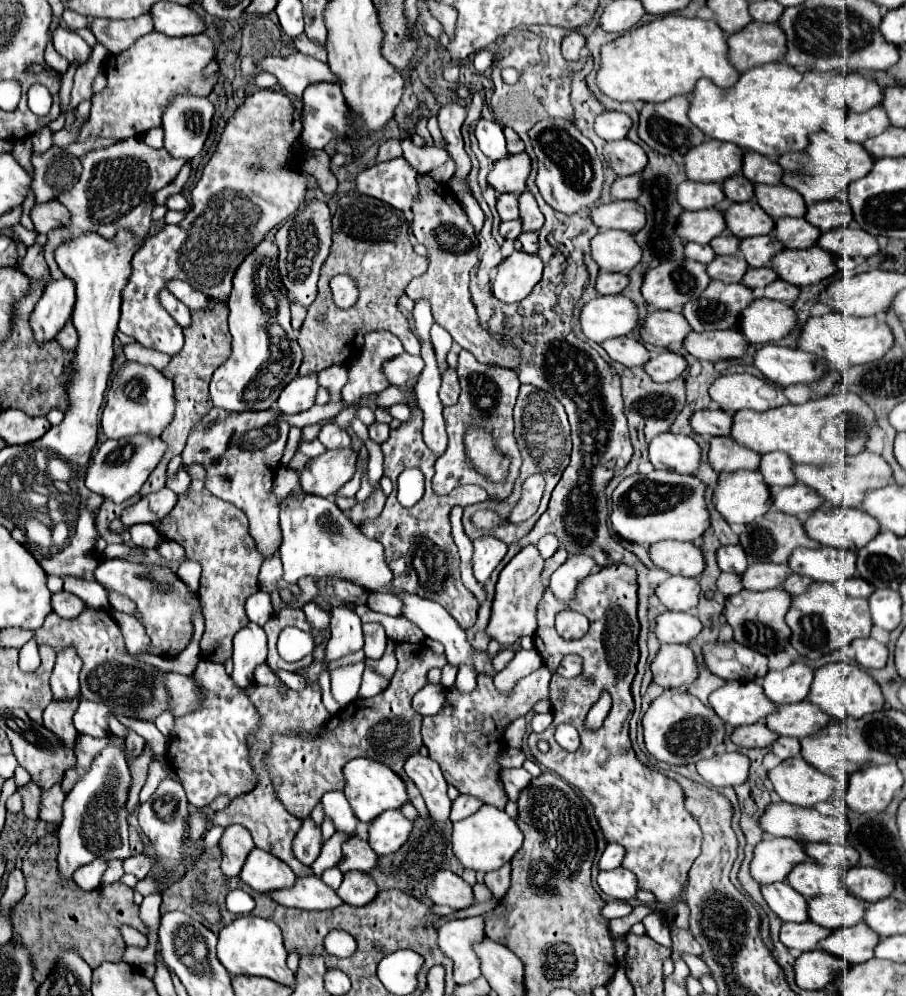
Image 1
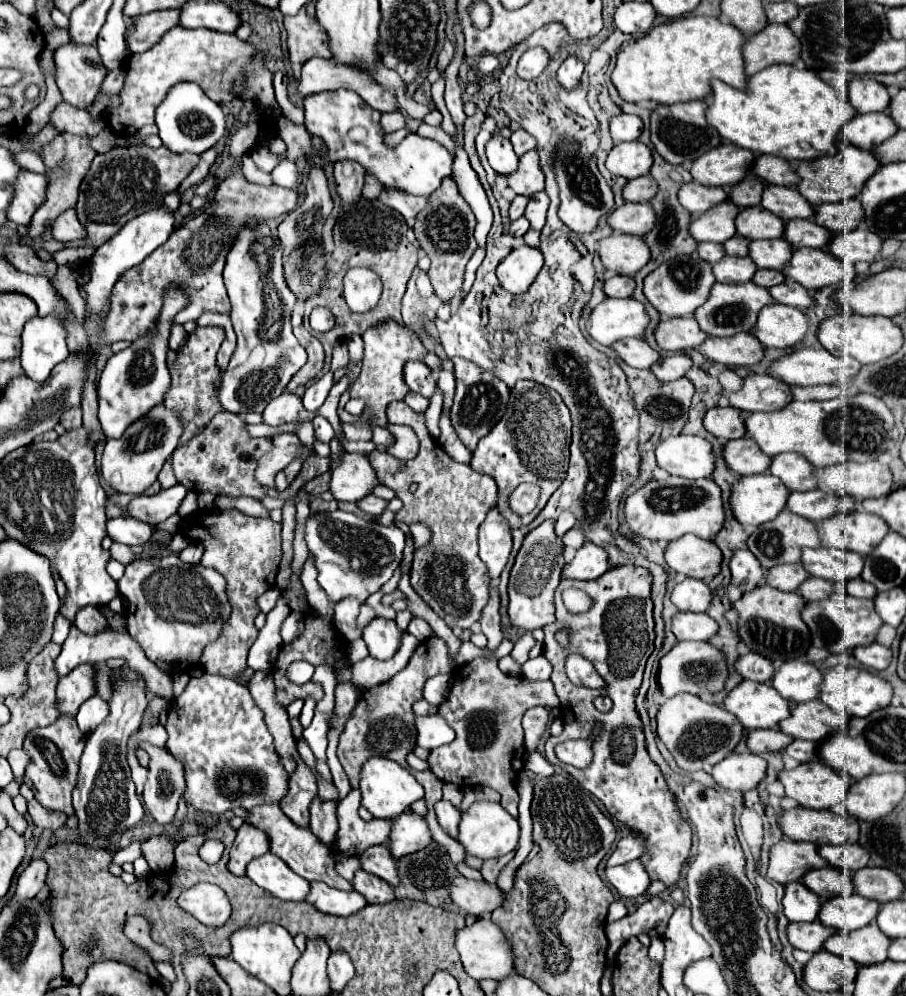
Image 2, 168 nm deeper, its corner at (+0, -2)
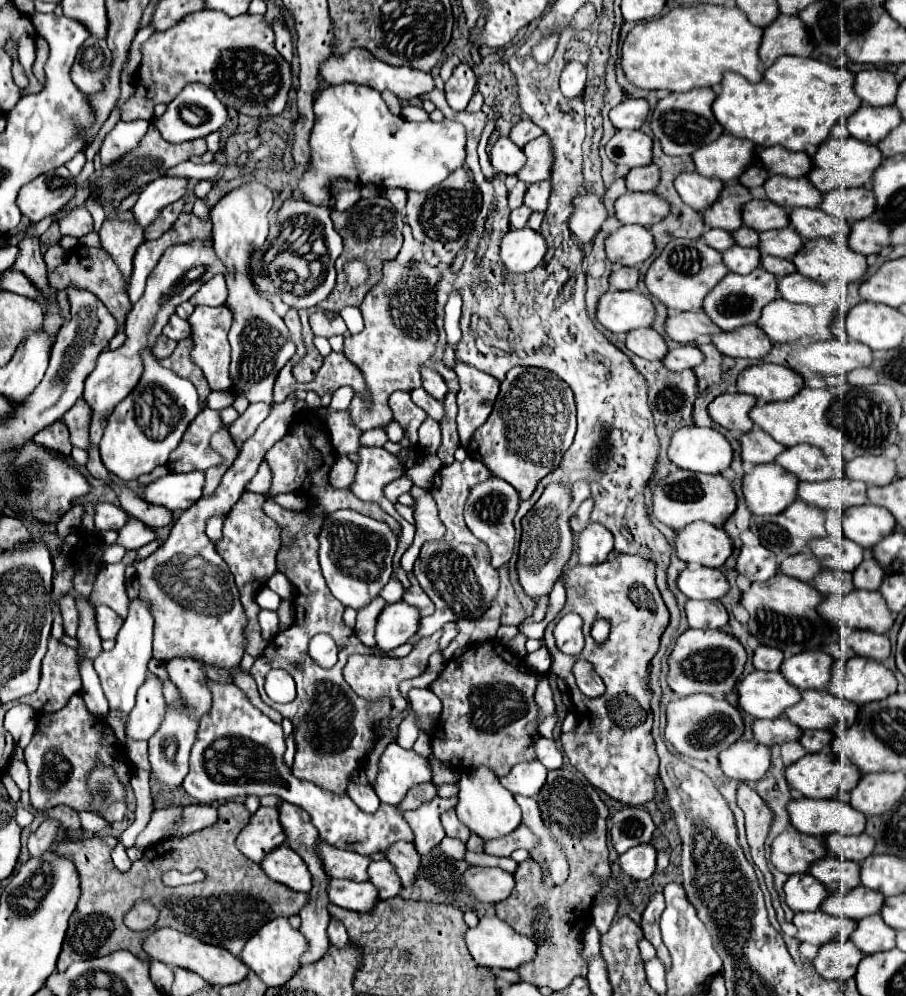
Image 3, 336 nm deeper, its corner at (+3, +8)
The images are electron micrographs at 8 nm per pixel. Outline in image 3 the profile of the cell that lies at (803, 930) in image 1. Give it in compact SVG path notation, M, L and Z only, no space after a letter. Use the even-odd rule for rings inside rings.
M822 910L796 912L792 922L798 928L796 938L800 942L808 942L808 944L816 944L816 946L822 946L822 944L834 940L840 930L840 918L830 916Z

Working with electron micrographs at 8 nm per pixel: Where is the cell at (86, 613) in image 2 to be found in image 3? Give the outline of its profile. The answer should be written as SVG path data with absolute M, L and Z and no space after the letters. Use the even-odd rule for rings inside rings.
M96 606L96 622L98 622L100 638L102 640L114 640L124 620L114 610L110 610L108 606Z

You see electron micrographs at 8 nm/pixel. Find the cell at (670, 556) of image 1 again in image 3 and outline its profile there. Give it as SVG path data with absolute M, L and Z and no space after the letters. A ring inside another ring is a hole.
M694 522L676 536L678 558L688 564L720 568L732 554L732 548L734 542L728 532L704 522Z

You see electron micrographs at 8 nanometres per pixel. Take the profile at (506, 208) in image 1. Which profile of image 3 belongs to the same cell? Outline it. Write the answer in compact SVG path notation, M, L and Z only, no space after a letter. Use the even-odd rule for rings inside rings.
M518 180L518 184L510 190L510 194L508 194L508 204L510 204L510 208L518 208L520 204L522 204L522 198L524 198L524 194L526 194L526 184L524 182L520 182Z

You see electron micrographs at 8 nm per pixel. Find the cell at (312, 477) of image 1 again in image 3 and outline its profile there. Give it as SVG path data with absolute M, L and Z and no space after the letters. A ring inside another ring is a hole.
M360 448L358 454L362 460L356 468L356 482L350 490L360 500L380 504L380 508L386 510L392 518L400 516L394 504L384 498L384 486L406 472L404 464L396 462L396 456L384 448Z

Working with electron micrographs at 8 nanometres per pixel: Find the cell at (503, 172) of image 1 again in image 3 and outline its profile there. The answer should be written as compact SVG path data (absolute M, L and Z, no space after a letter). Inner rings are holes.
M542 134L540 138L528 142L524 146L524 152L528 156L528 162L516 174L518 180L522 180L526 184L548 180L550 172L552 172L552 144L550 144L550 138L546 134Z

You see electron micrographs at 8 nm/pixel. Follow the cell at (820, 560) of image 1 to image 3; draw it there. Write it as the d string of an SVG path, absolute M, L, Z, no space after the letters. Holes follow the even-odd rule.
M844 536L816 538L810 542L810 550L824 568L834 568L844 572L854 572L864 558L864 550L856 542Z

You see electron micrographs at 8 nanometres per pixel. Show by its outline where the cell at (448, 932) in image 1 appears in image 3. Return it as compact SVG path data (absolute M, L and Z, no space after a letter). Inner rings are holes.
M496 916L480 918L478 926L466 932L466 946L486 968L518 968L536 956L536 944Z

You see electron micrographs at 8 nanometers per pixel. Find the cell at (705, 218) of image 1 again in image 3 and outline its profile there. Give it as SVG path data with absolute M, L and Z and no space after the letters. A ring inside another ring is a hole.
M740 182L724 186L720 198L704 212L704 222L708 228L738 230L742 226L742 206L752 200L752 194Z

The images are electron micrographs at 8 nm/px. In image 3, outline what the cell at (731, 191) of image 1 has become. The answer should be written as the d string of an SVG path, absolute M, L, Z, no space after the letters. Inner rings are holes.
M750 166L750 168L740 176L740 182L742 182L746 188L762 186L766 180L768 180L768 170L766 170L764 166Z

